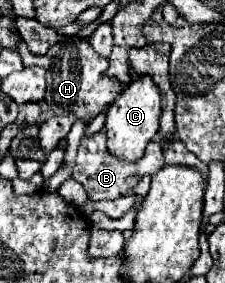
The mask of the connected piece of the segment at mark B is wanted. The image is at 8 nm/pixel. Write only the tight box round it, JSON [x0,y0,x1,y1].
[73,132,165,200]

